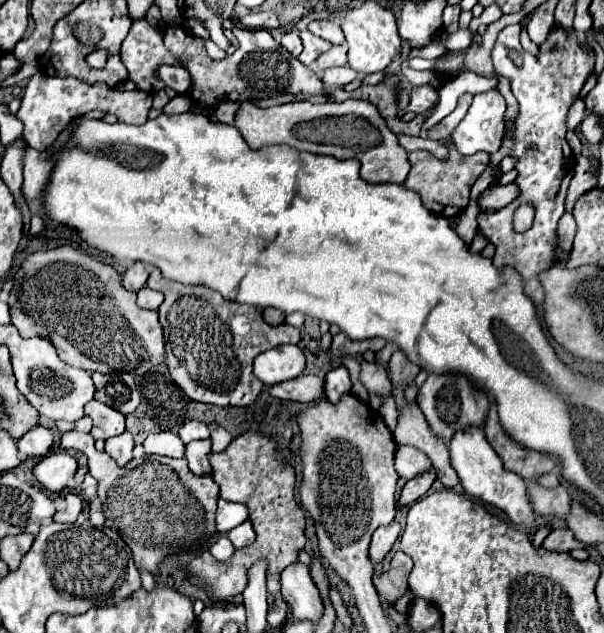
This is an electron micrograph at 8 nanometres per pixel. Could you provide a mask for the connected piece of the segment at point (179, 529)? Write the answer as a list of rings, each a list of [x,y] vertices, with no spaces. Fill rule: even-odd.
[[[78,431],[62,433],[60,447],[82,451],[88,457],[90,475],[98,481],[98,499],[102,501],[106,525],[132,549],[138,569],[156,573],[158,563],[164,557],[174,555],[174,551],[200,551],[204,543],[218,537],[214,523],[220,489],[212,475],[190,473],[184,459],[152,455],[142,461],[130,461],[126,467],[118,467],[114,459],[94,447],[94,439],[88,433]]]

